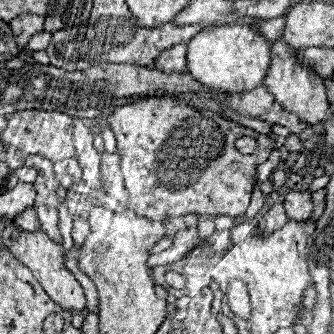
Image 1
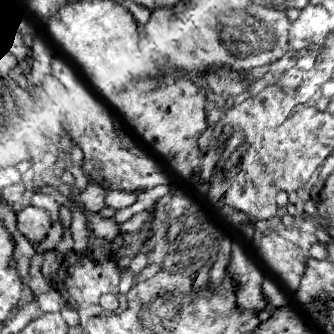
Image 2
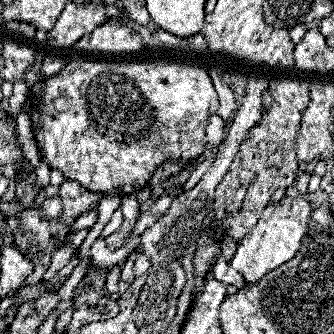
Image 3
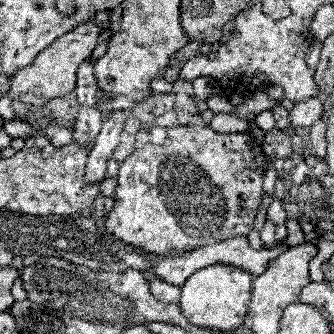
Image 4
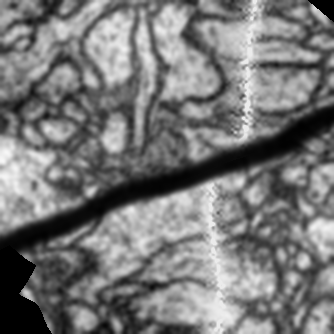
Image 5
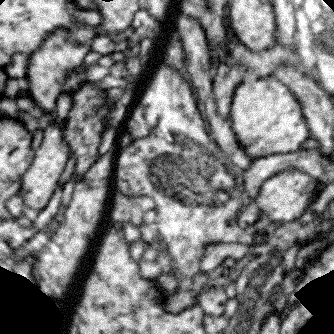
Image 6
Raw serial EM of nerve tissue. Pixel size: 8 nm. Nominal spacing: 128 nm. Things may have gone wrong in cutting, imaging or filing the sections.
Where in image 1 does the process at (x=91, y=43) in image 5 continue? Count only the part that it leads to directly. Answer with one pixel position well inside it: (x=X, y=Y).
(x=301, y=91)

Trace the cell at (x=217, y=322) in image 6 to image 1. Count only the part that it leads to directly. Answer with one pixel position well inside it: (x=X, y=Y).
(x=319, y=196)

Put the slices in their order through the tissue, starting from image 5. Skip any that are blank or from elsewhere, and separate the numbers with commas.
5, 6, 1, 4, 2, 3

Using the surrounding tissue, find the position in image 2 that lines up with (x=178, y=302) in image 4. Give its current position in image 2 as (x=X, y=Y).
(x=138, y=27)

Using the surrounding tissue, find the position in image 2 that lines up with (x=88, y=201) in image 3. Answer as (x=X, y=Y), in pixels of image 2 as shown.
(x=106, y=196)

